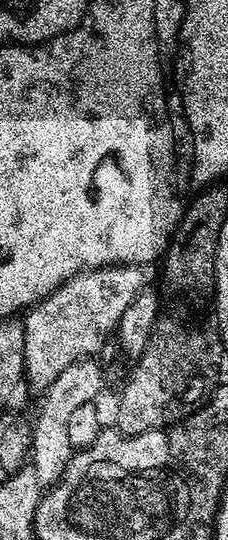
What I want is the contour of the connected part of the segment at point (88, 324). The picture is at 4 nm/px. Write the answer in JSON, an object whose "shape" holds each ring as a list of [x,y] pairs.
{"shape":[[[148,265],[125,266],[121,272],[108,272],[106,268],[91,269],[69,278],[56,292],[40,300],[21,320],[25,338],[25,384],[43,394],[68,366],[94,357],[94,352],[102,350],[107,335],[110,337],[116,331],[130,303],[146,285],[154,285],[156,278],[159,278],[158,269]]]}

